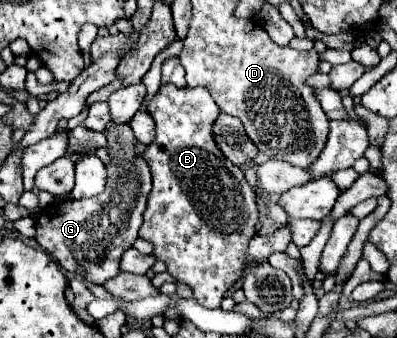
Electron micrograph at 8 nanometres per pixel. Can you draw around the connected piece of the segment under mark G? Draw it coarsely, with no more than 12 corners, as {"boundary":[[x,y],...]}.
{"boundary":[[130,124],[102,194],[52,204],[34,240],[68,272],[120,274],[152,190]]}

